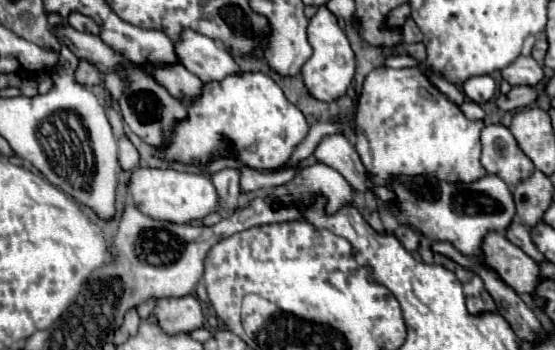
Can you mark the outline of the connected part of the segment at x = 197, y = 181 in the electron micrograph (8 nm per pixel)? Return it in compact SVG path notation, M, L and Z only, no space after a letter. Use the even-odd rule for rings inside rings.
M134 169L128 187L136 207L162 221L190 223L194 219L204 219L208 213L218 211L218 193L210 177L198 173L184 173L176 169Z

